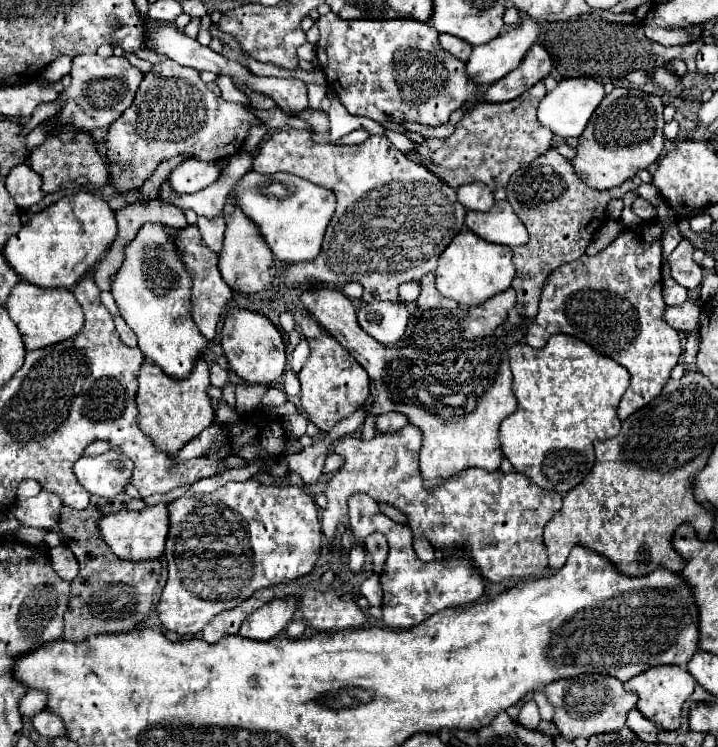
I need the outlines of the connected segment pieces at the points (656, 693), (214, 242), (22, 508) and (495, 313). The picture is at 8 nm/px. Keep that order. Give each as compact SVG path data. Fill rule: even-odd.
M674 665L652 667L650 671L644 671L642 675L636 675L634 679L630 679L630 681L624 683L626 691L632 691L632 693L636 693L640 697L636 709L646 719L650 719L654 725L658 725L664 731L676 731L676 729L680 729L682 707L684 707L684 701L692 695L694 687L696 687L694 677L688 671L684 671L680 667L674 667Z
M224 217L218 219L198 219L198 229L202 235L202 241L210 251L220 255L222 251L222 239L224 239Z
M40 491L36 497L20 501L14 507L14 517L26 527L52 531L58 523L60 509L62 509L62 499L58 499L58 495Z
M510 289L490 297L486 303L478 307L470 307L464 317L464 337L467 340L476 340L496 331L506 321L506 313L510 307L516 305L516 293Z

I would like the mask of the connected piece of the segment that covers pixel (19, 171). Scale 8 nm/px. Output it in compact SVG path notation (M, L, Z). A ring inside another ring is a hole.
M26 163L16 165L10 171L10 175L6 177L6 189L14 197L14 203L20 209L28 209L28 207L36 205L44 197L40 185L42 185L40 175L34 173Z

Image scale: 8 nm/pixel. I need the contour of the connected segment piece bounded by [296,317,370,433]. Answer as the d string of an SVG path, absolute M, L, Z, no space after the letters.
M312 317L296 319L296 329L304 335L310 345L310 357L298 375L302 385L302 411L320 431L326 433L330 431L330 427L334 427L334 423L364 405L366 397L370 395L370 379L366 375L366 369L362 369L362 365Z

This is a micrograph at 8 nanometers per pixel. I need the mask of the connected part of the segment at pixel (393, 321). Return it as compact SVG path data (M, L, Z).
M372 301L358 309L358 325L382 345L394 345L406 331L408 309L402 301Z

